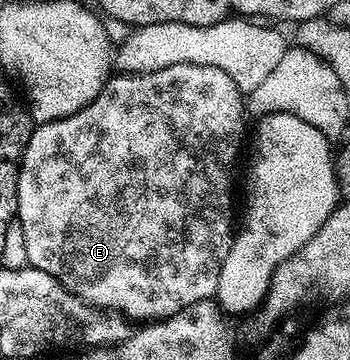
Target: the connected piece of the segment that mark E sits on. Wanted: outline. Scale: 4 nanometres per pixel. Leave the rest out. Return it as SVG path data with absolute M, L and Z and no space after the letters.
M178 64L158 72L113 74L95 101L78 113L33 126L32 135L24 144L24 156L20 159L16 206L16 219L22 229L22 237L26 237L28 266L50 273L50 277L59 281L67 291L85 299L93 307L108 313L119 313L128 321L169 319L186 305L213 298L222 273L222 261L226 261L226 253L230 253L234 238L232 178L236 175L236 158L244 147L244 117L245 92L240 91L222 69L210 65Z

